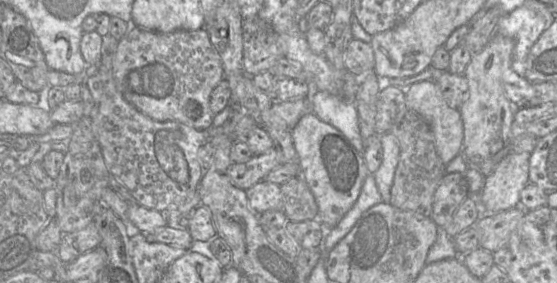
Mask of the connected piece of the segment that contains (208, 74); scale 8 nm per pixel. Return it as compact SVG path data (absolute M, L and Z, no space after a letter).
M131 26L118 42L112 71L124 99L148 117L180 122L202 131L213 126L210 95L225 73L205 29L162 33Z

